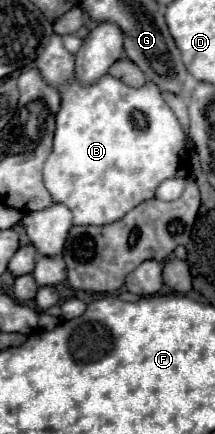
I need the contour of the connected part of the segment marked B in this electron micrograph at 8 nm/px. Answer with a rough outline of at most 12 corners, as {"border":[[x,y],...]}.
{"border":[[58,34],[36,68],[62,98],[44,184],[112,224],[190,172],[156,84],[76,80]]}

